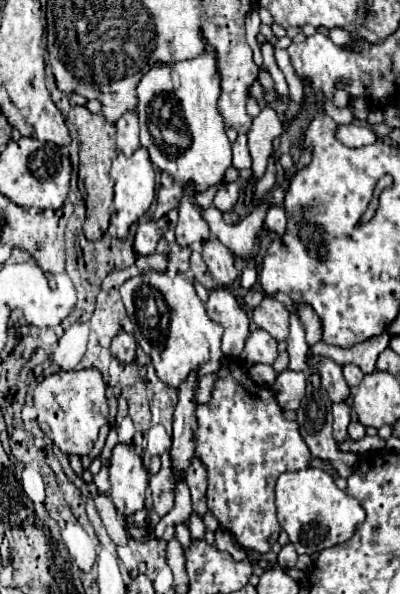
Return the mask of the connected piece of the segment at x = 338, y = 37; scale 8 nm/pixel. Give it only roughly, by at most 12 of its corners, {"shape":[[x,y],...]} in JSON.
{"shape":[[332,28],[330,38],[336,46],[354,48],[344,28]]}

